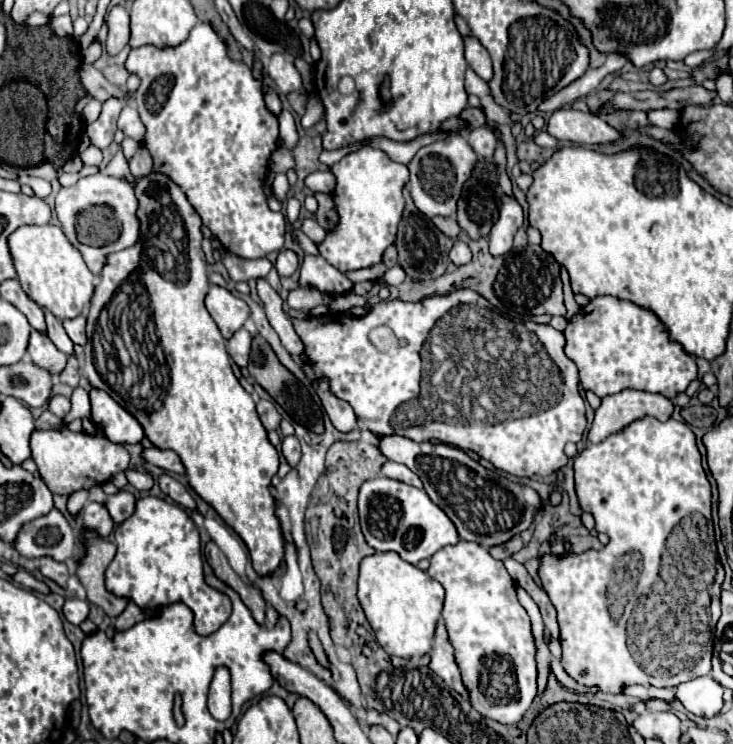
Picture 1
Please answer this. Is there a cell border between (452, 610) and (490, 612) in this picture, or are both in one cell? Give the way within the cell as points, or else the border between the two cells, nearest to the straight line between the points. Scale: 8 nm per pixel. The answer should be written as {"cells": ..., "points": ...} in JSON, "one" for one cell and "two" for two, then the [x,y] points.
{"cells":"one","points":[[454,606]]}

